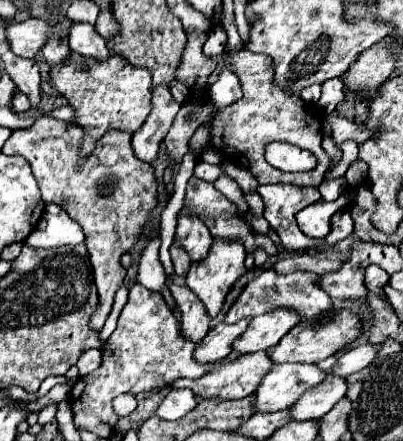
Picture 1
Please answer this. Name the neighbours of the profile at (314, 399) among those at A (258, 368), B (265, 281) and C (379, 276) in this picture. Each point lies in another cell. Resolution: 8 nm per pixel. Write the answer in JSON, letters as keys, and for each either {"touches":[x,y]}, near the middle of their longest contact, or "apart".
{"A":"apart","B":"apart","C":"apart"}

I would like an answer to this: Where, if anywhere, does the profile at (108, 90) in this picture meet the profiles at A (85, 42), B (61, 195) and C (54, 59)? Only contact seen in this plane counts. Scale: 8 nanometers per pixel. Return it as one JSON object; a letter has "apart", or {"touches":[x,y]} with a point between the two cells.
{"A":{"touches":[91,57]},"B":{"touches":[98,139]},"C":{"touches":[63,62]}}

